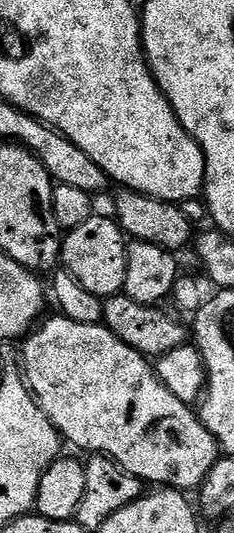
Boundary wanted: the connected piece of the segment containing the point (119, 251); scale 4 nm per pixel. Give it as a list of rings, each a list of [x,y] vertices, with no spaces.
[[[93,215],[86,223],[67,230],[63,234],[60,247],[60,260],[63,268],[90,295],[98,298],[114,297],[124,292],[126,267],[128,266],[128,247],[126,234],[111,216]]]

